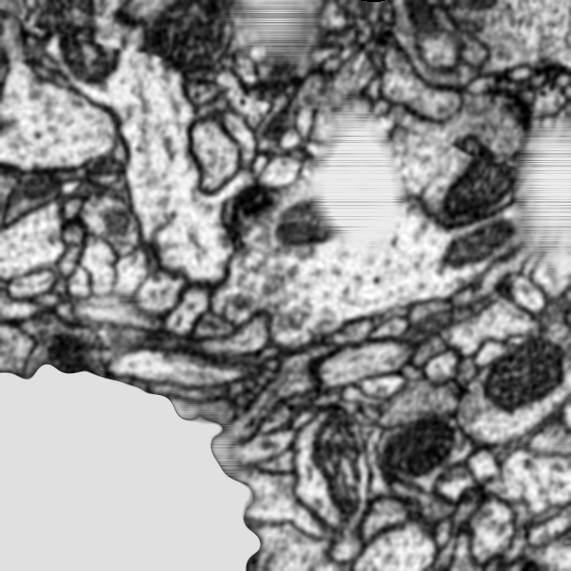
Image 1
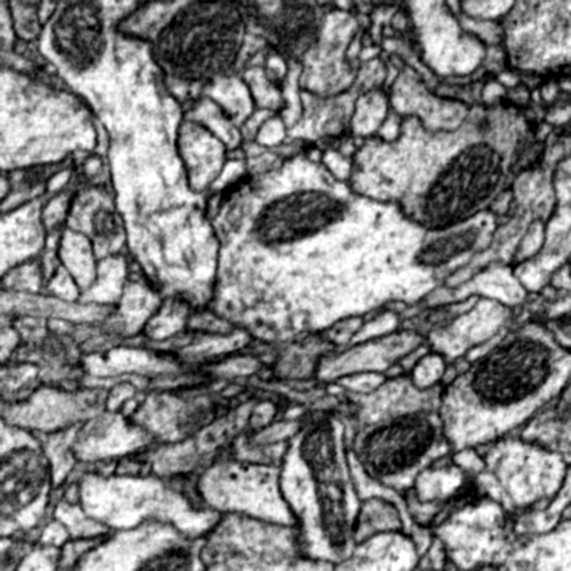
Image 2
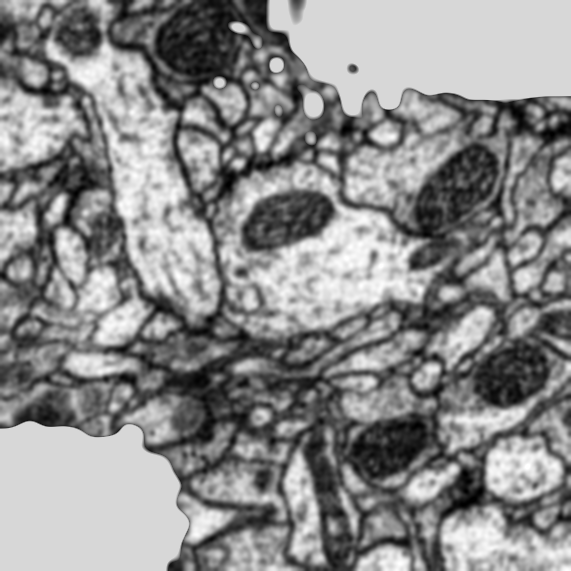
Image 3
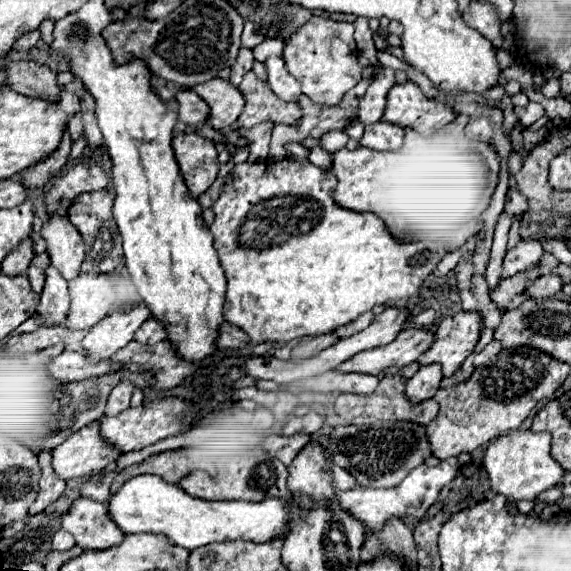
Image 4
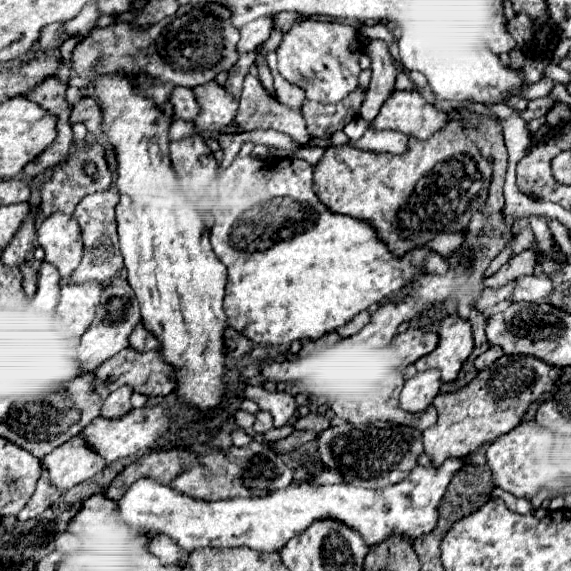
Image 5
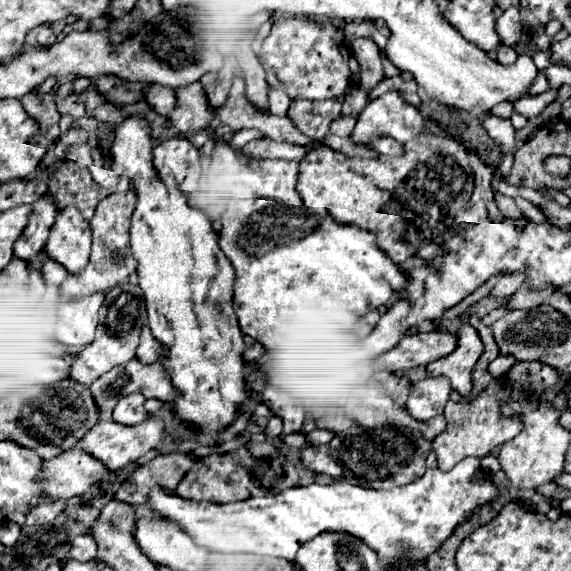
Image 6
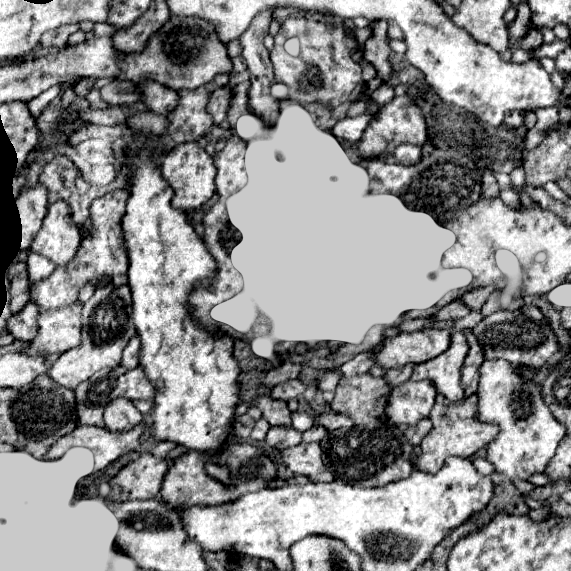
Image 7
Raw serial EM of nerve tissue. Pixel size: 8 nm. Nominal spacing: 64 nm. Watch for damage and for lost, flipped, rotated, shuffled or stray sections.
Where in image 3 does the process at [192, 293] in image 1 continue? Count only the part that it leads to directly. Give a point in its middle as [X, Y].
[158, 329]

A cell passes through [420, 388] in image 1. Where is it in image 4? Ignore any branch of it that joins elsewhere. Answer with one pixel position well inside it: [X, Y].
[389, 402]

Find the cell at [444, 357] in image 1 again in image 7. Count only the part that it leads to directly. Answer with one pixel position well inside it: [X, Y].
[412, 401]

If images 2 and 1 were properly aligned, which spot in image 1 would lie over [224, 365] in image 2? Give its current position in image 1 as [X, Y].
[237, 369]

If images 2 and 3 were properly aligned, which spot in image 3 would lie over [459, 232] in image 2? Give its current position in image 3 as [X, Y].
[459, 232]

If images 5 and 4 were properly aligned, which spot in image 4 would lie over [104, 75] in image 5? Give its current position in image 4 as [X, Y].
[104, 75]

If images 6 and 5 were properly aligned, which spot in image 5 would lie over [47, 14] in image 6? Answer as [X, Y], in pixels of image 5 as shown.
[59, 16]

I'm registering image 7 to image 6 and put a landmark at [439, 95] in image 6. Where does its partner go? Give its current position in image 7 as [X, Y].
[451, 97]

